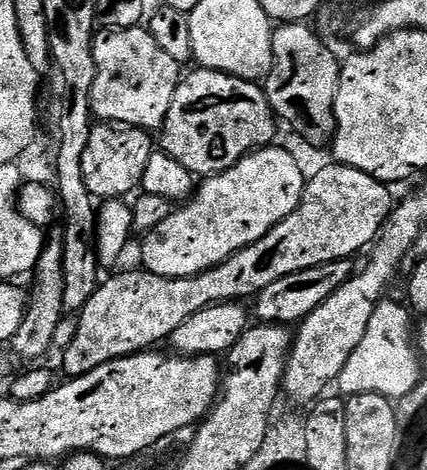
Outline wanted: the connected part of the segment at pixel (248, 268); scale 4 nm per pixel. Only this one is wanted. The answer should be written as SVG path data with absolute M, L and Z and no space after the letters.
M333 164L316 175L315 179L307 181L300 204L286 217L283 222L276 224L260 240L256 240L248 248L236 252L228 260L224 260L216 268L200 272L196 276L187 278L165 278L151 274L145 268L130 270L127 274L118 274L99 285L98 291L84 304L84 308L77 315L78 327L62 354L62 370L67 379L79 378L96 368L100 364L108 364L117 358L129 354L141 354L157 347L157 342L165 343L188 320L188 316L196 316L209 306L221 302L237 302L253 299L262 290L304 269L316 268L332 261L353 259L362 249L365 251L382 233L383 226L390 219L390 212L396 205L396 198L390 195L391 187L385 182L368 176L368 172L360 172L351 166Z

